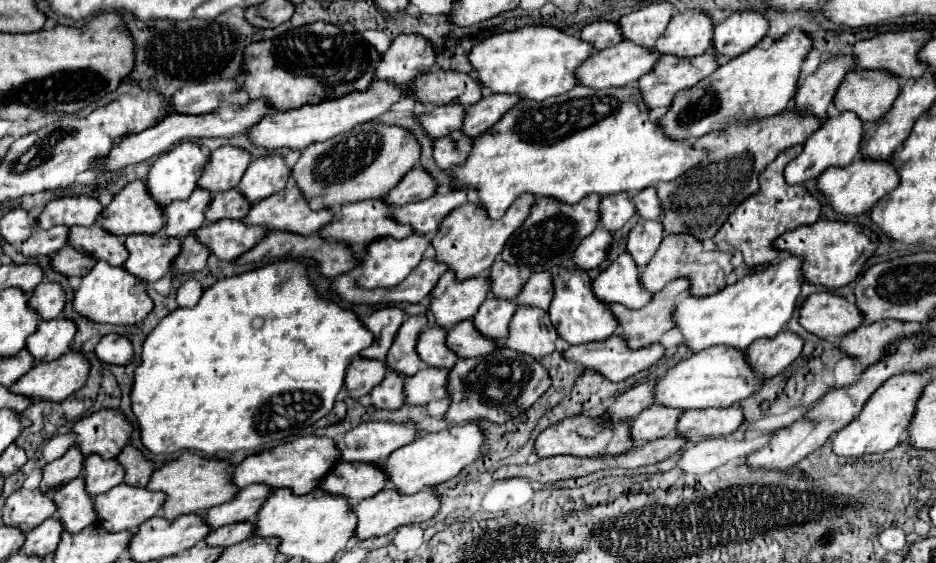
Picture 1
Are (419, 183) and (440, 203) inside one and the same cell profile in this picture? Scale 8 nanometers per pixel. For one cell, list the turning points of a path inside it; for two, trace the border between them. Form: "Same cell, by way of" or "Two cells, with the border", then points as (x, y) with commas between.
Two cells, with the border (393, 207), (419, 202), (420, 200), (426, 200), (426, 198), (434, 196), (434, 194), (437, 194), (437, 191), (440, 190)

